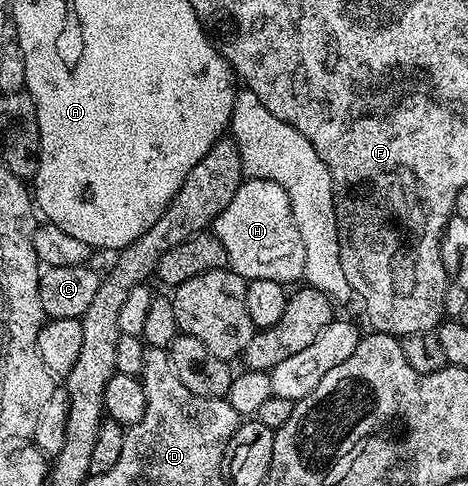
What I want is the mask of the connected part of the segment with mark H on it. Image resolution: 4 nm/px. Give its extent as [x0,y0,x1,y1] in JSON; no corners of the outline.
[213,177,305,283]

